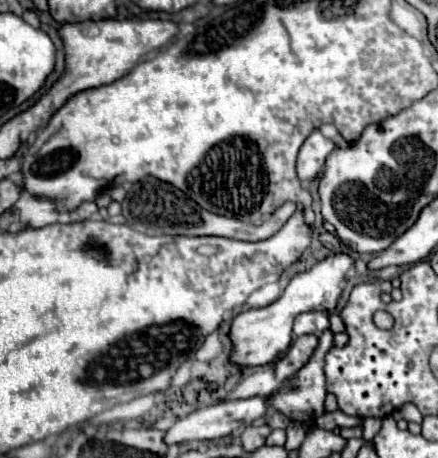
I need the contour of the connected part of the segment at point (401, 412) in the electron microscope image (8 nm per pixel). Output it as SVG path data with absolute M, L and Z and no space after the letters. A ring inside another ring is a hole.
M406 403L406 405L402 405L400 409L396 409L394 413L394 419L398 421L398 419L406 419L406 421L416 421L416 423L420 423L422 421L422 415L420 415L420 411L412 405L412 403Z

